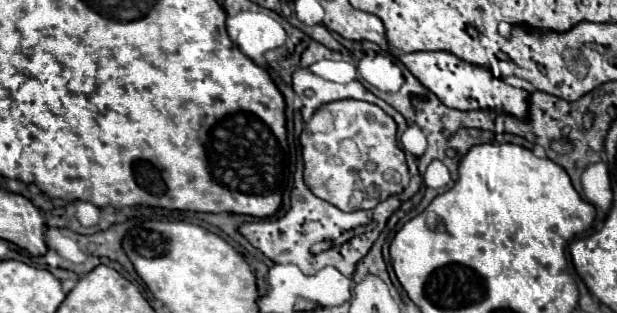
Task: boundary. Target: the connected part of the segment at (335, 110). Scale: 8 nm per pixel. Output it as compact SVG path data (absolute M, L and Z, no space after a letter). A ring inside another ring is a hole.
M342 99L342 101L332 101L322 105L312 115L310 123L304 127L300 135L300 143L302 143L306 185L316 197L332 203L342 211L374 209L378 203L386 201L388 197L402 193L410 181L406 155L396 141L396 123L392 117L388 117L380 107L372 103Z

